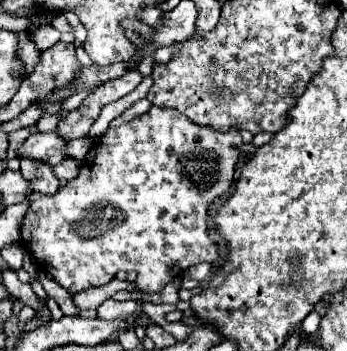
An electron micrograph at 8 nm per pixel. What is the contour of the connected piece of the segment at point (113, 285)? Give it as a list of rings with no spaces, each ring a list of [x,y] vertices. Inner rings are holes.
[[[109,281],[107,285],[103,287],[97,287],[97,289],[87,289],[87,291],[81,291],[77,295],[73,295],[73,305],[77,305],[79,309],[97,309],[99,303],[103,303],[105,299],[113,297],[117,291],[121,289],[127,289],[127,291],[137,291],[135,283],[129,283],[129,281]]]

